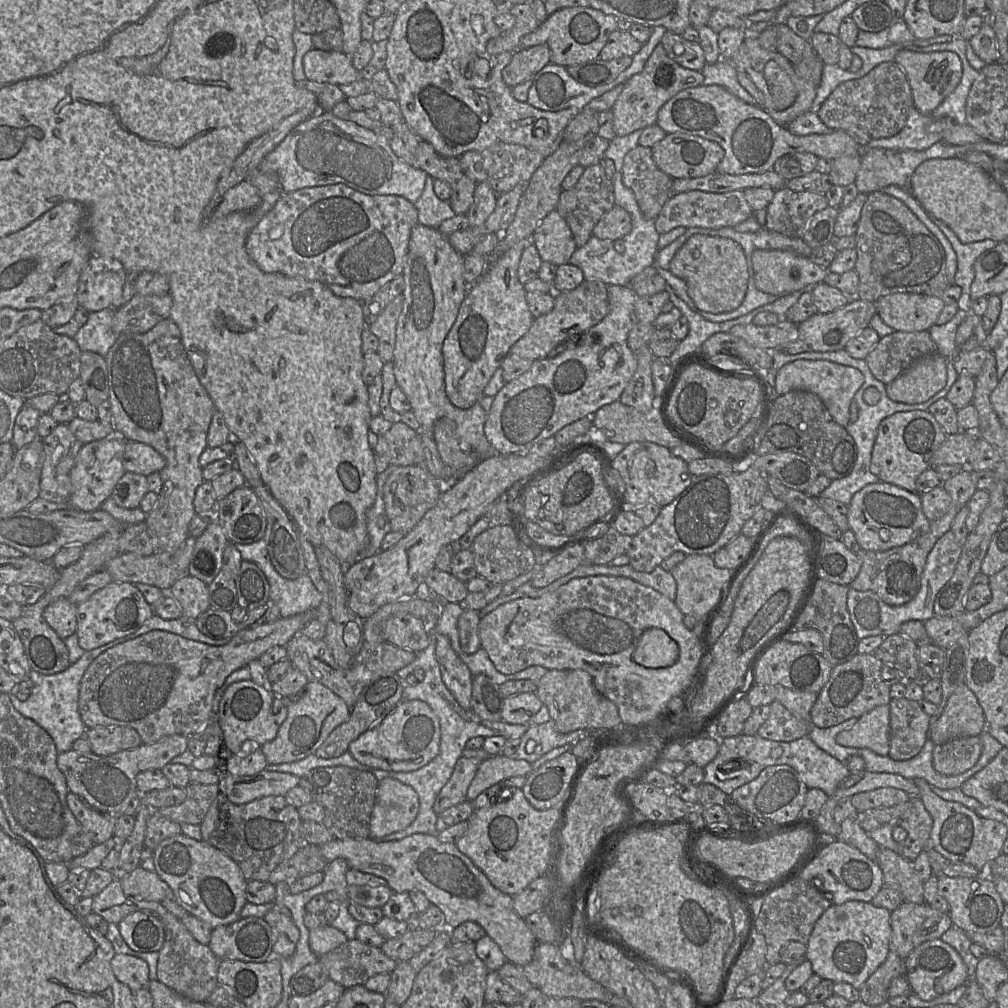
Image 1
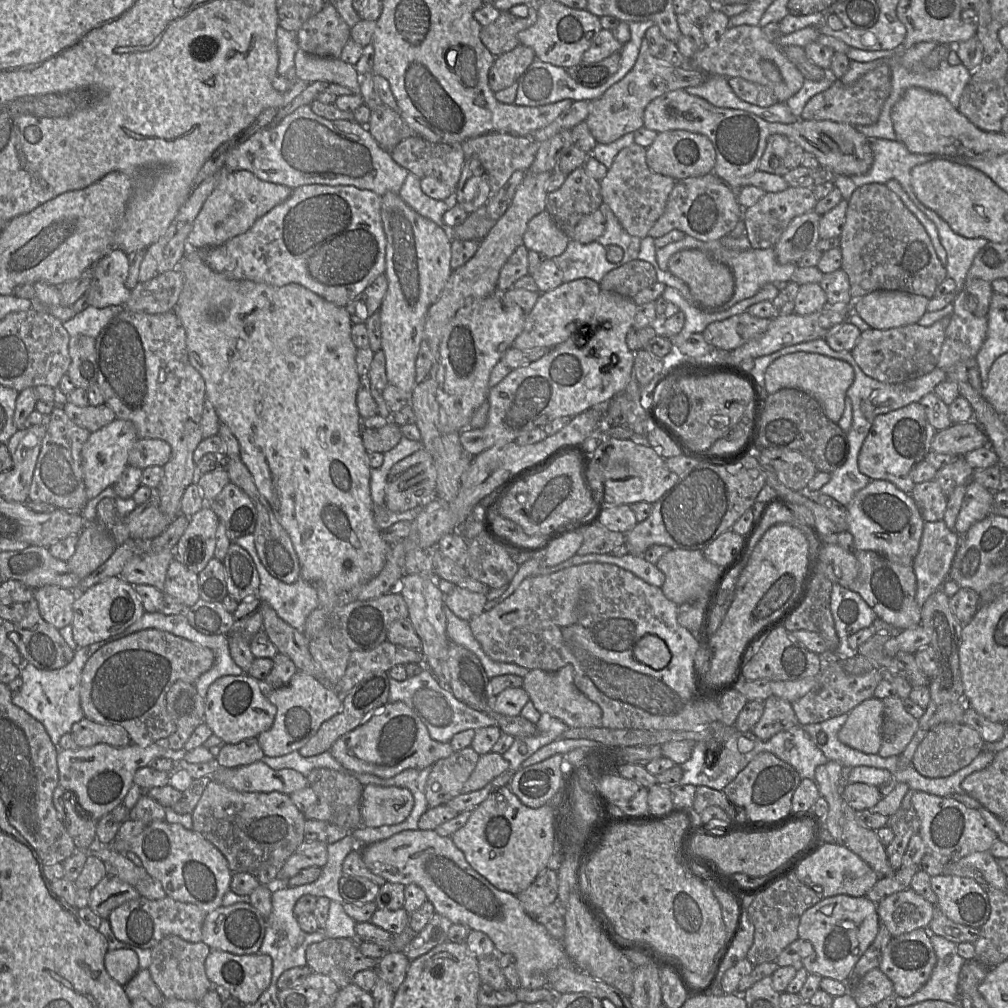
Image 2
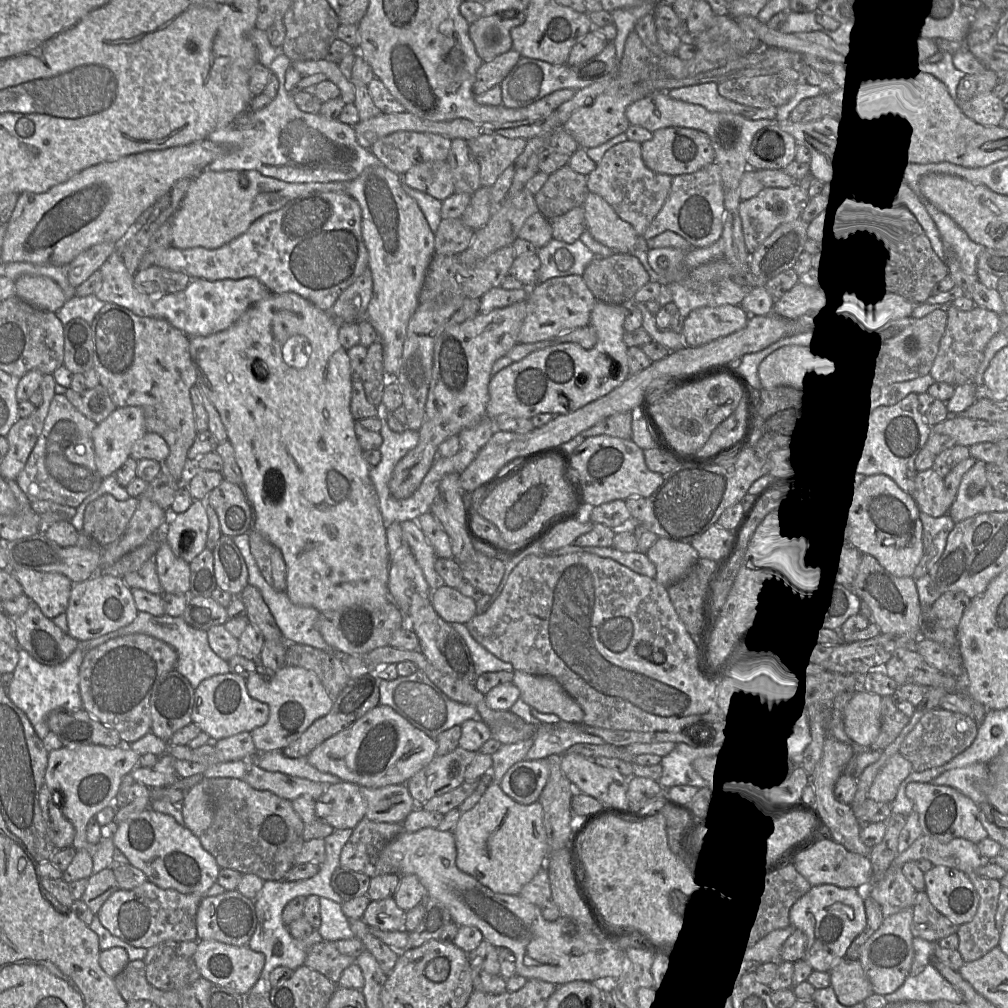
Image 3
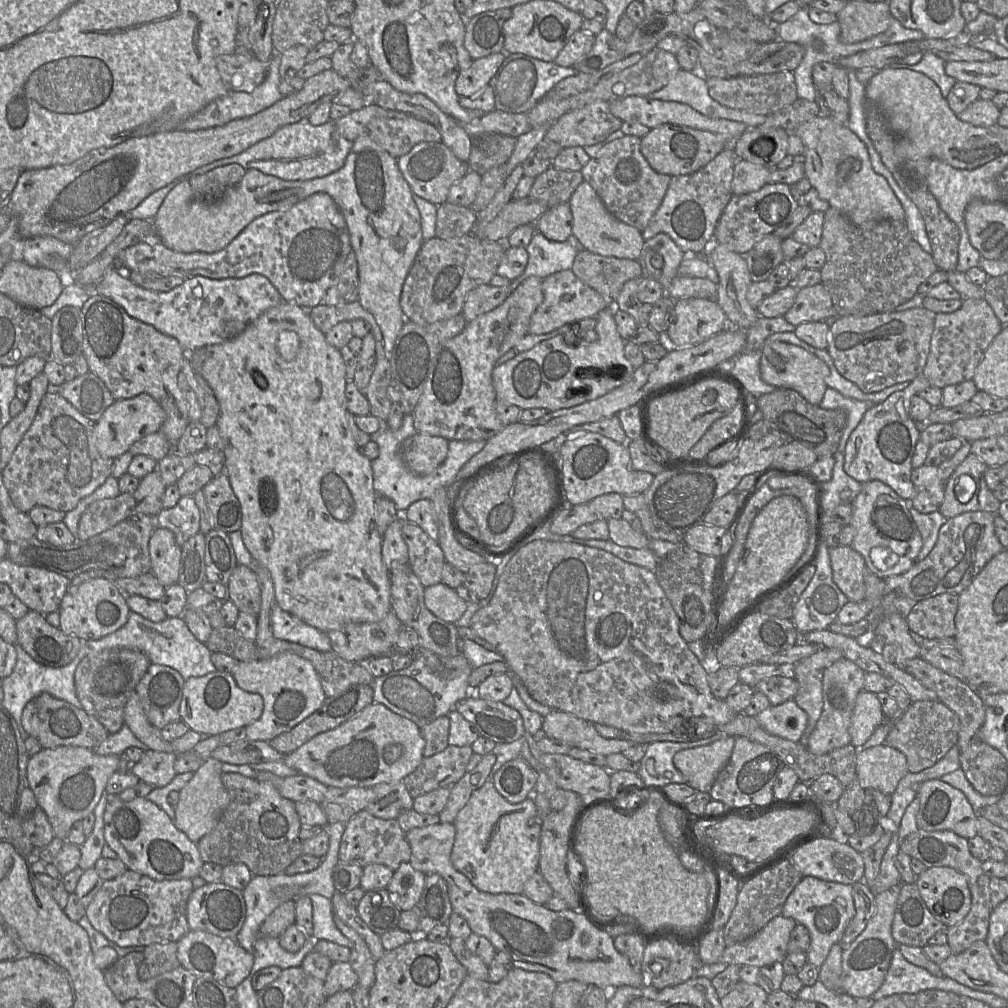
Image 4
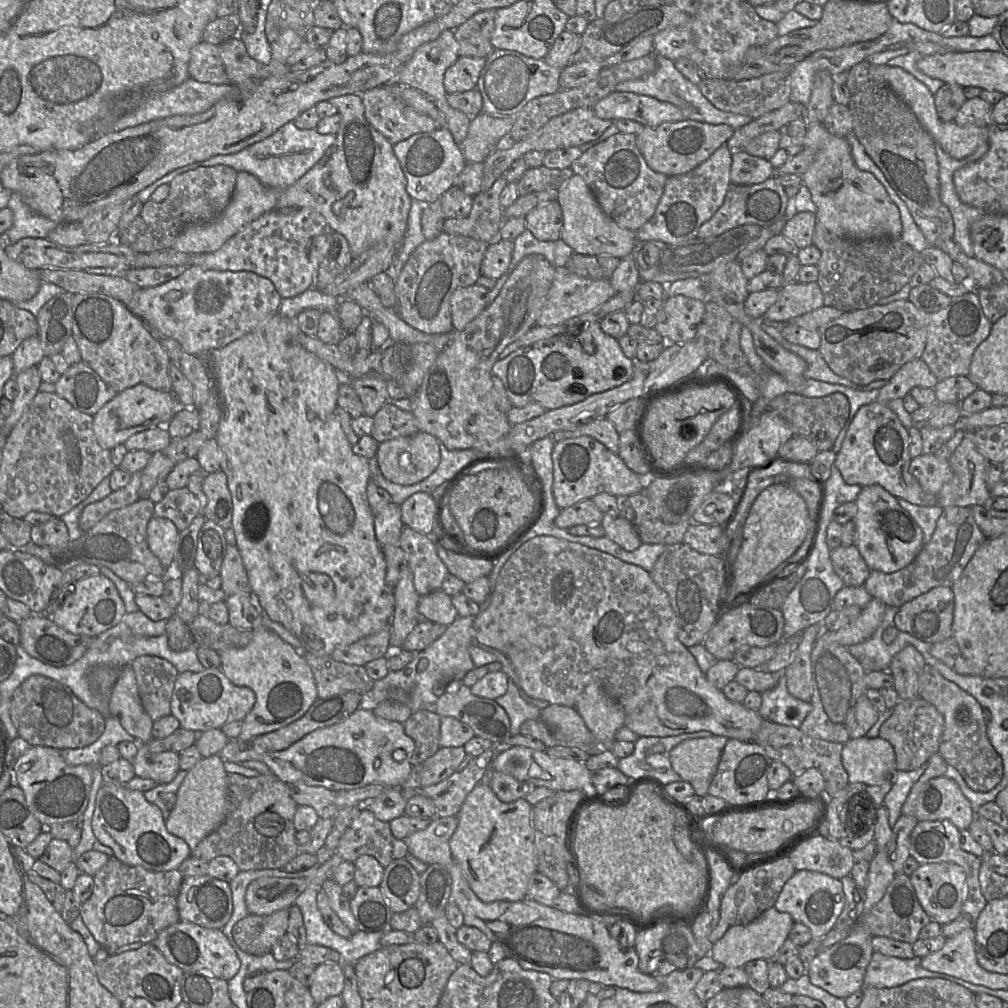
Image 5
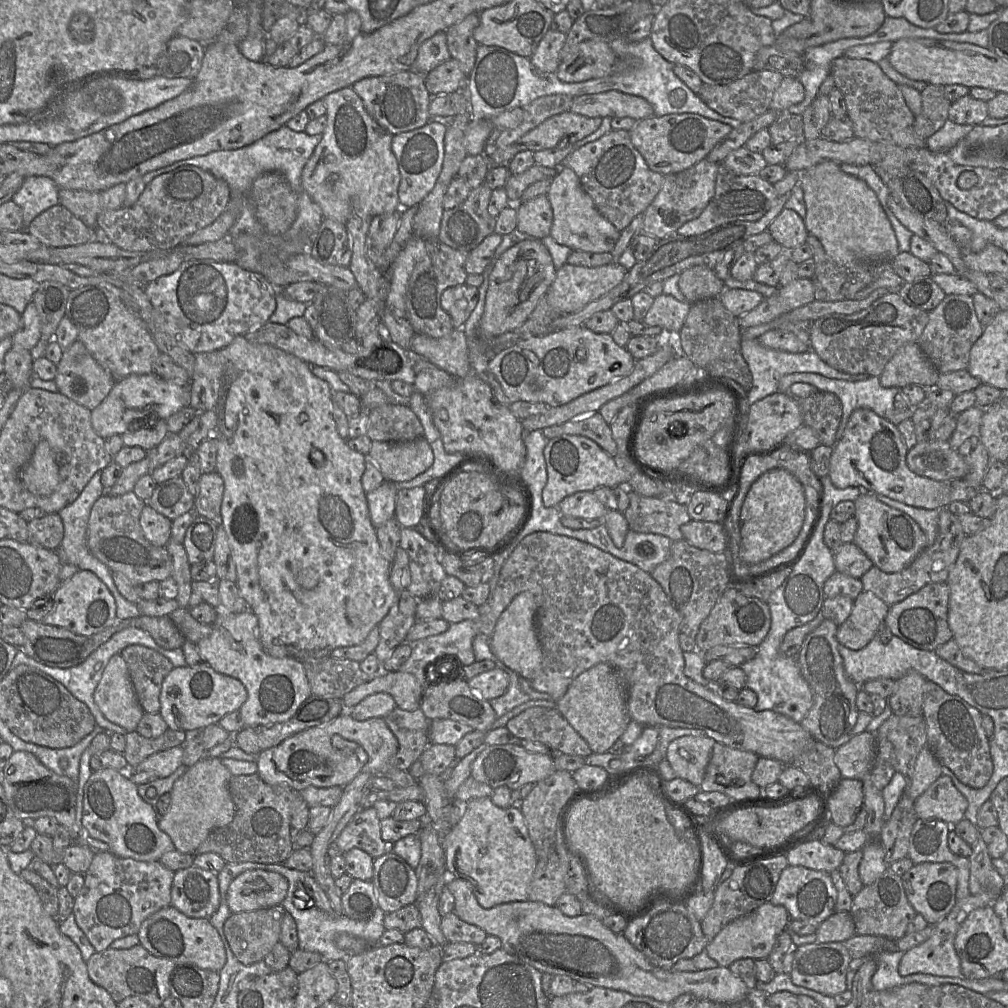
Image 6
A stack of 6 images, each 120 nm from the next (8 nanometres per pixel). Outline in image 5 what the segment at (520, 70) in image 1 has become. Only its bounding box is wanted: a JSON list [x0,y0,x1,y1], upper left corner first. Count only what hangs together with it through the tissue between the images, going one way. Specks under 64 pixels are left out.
[443,57,485,94]

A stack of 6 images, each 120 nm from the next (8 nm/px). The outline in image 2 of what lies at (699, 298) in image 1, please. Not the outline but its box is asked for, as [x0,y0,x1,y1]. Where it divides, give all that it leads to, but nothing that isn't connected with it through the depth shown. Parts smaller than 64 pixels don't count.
[667,249,735,308]

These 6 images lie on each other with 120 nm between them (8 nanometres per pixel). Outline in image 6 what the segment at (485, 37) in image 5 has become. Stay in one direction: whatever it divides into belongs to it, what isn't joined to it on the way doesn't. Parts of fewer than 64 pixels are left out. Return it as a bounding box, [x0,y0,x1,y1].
[445,14,479,75]

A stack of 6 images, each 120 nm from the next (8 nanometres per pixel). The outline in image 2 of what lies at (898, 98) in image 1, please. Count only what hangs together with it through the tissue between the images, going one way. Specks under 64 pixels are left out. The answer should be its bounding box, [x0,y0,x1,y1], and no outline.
[800,65,891,125]

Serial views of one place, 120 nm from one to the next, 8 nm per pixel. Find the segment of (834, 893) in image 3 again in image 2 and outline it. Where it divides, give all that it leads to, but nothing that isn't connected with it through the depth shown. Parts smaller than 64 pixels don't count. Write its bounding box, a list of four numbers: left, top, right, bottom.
[800,894,880,982]

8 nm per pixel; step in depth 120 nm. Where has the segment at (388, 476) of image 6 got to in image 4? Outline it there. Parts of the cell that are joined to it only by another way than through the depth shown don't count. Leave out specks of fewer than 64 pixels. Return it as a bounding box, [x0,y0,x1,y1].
[402,433,448,476]

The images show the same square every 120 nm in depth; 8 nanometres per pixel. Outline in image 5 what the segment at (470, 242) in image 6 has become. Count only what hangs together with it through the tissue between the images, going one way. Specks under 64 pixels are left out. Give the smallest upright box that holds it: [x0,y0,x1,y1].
[443,176,507,244]

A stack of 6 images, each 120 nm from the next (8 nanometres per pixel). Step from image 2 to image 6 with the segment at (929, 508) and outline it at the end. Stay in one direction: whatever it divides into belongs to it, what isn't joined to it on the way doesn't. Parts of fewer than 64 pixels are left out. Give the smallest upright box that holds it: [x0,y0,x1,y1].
[906,440,968,481]

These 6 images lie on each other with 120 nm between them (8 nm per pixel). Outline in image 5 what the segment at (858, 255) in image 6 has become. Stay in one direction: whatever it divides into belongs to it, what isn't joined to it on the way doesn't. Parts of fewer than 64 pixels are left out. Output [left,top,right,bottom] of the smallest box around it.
[801,122,902,238]

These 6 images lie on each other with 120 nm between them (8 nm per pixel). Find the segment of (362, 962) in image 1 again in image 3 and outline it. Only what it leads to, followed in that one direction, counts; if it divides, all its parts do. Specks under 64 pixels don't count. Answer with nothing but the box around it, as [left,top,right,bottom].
[304,940,356,984]

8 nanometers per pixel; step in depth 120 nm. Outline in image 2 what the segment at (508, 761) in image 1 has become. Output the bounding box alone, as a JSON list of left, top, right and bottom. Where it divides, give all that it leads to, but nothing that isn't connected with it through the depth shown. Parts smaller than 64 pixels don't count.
[463,752,509,793]

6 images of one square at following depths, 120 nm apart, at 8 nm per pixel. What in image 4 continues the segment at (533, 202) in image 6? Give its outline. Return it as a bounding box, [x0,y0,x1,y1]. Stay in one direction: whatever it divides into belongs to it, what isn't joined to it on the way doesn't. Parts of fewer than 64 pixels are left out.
[534,203,573,242]

